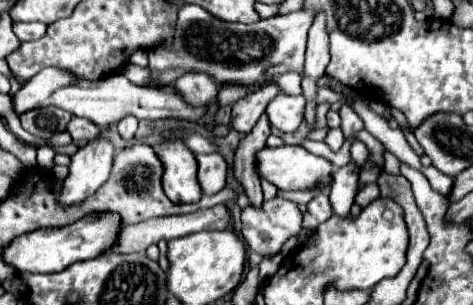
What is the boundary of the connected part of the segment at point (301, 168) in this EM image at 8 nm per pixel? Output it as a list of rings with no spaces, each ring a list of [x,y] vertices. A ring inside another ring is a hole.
[[[279,146],[279,148],[261,148],[255,154],[255,168],[261,180],[267,180],[275,184],[279,190],[303,190],[303,188],[313,188],[317,182],[329,184],[331,182],[331,172],[333,166],[321,156],[315,156],[307,152],[303,146]]]

